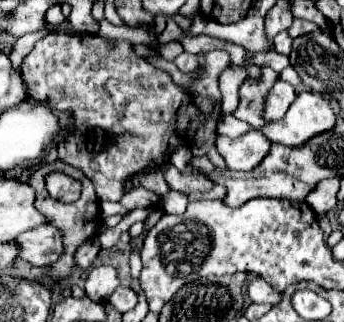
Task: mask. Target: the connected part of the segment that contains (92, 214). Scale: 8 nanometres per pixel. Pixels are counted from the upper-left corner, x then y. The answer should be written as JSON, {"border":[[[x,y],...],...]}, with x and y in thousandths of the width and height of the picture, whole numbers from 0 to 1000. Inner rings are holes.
{"border":[[[160,497],[154,509],[125,509],[125,516],[113,516],[113,522],[90,540],[90,553],[78,559],[78,571],[102,590],[102,640],[108,640],[108,652],[137,677],[137,689],[142,689],[148,702],[172,708],[177,727],[183,727],[183,783],[177,783],[177,795],[172,795],[172,807],[166,807],[160,820],[137,826],[142,863],[148,863],[154,876],[177,876],[177,870],[201,863],[201,857],[212,851],[212,839],[218,839],[218,783],[224,783],[224,770],[230,770],[247,745],[265,745],[265,739],[288,720],[288,708],[294,708],[294,696],[299,696],[294,646],[288,646],[288,621],[282,621],[276,584],[270,584],[265,559],[259,559],[235,528],[206,522],[206,516],[195,516],[189,503],[172,503],[172,497]],[[154,528],[195,534],[201,547],[212,547],[212,553],[224,553],[224,559],[241,565],[241,602],[235,602],[235,615],[230,615],[224,627],[212,627],[212,634],[183,634],[183,627],[172,627],[172,621],[160,621],[160,615],[142,609],[142,596],[137,596],[137,584],[131,584],[131,547],[137,547],[142,534],[154,534]]]}

